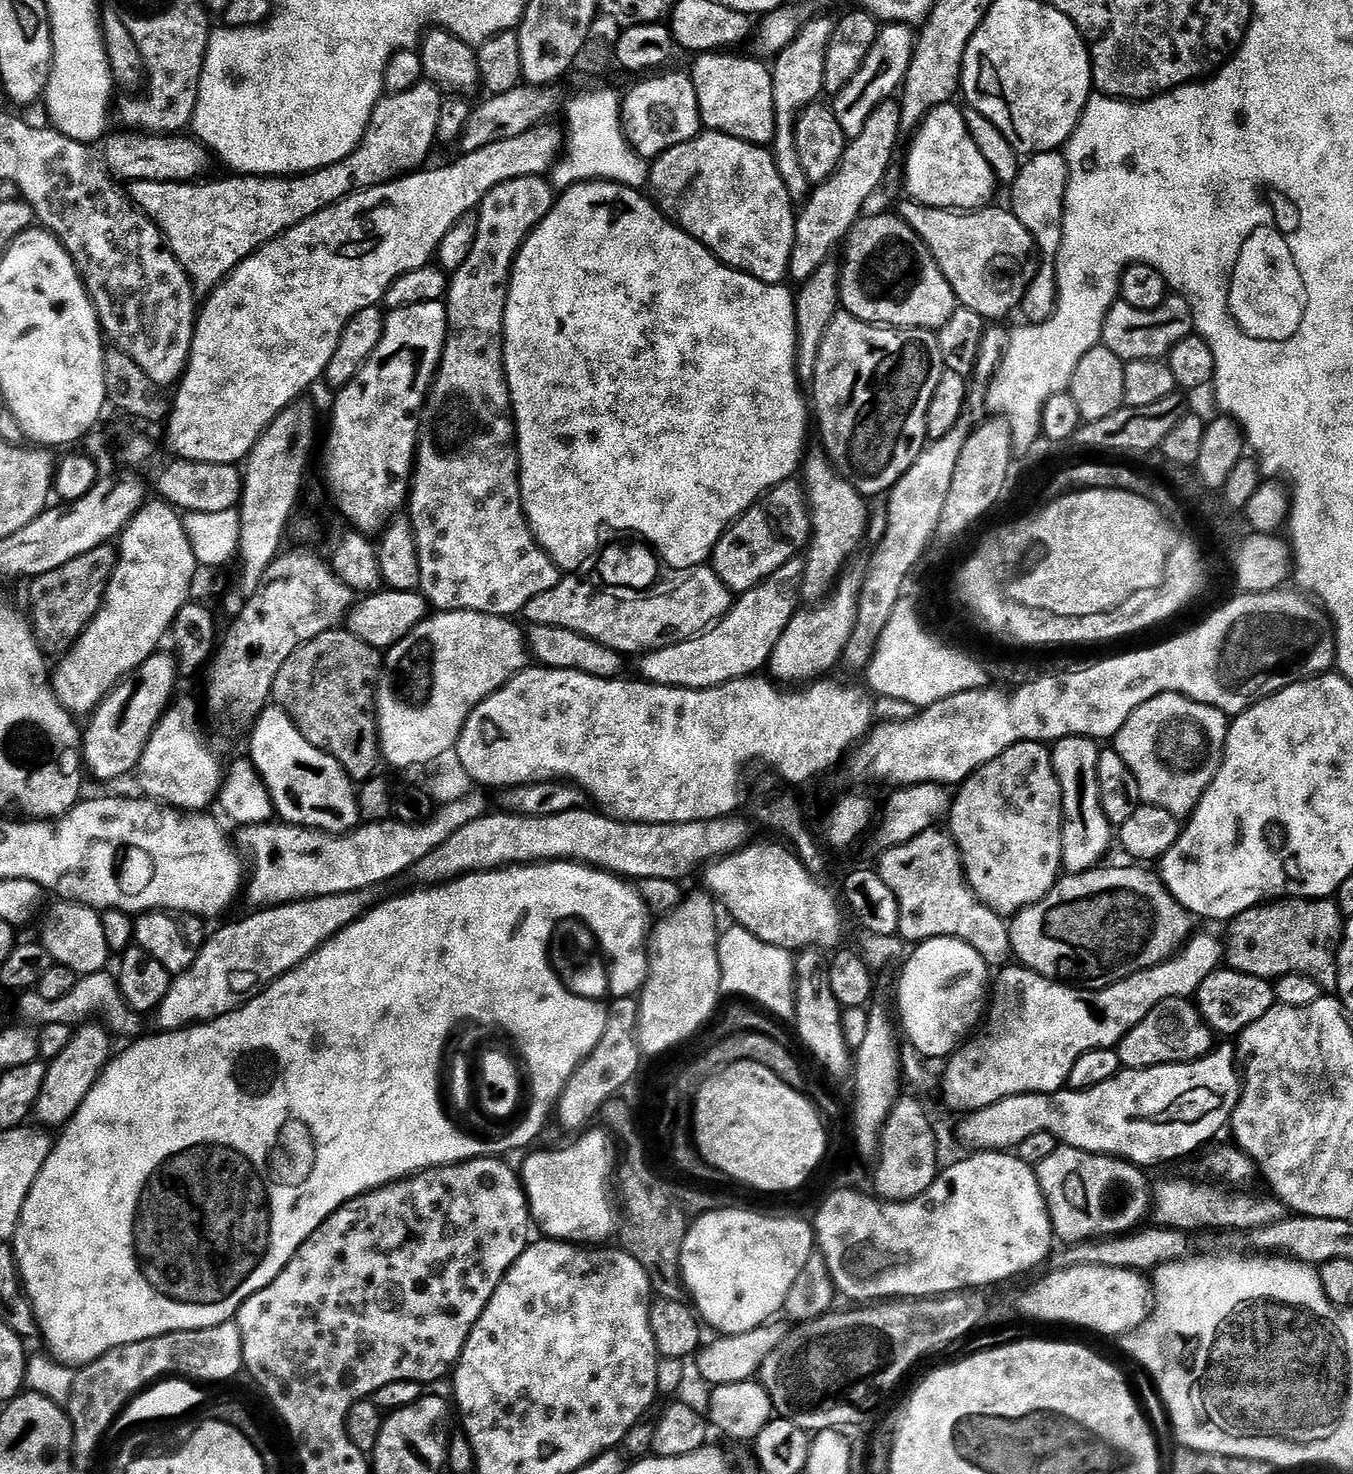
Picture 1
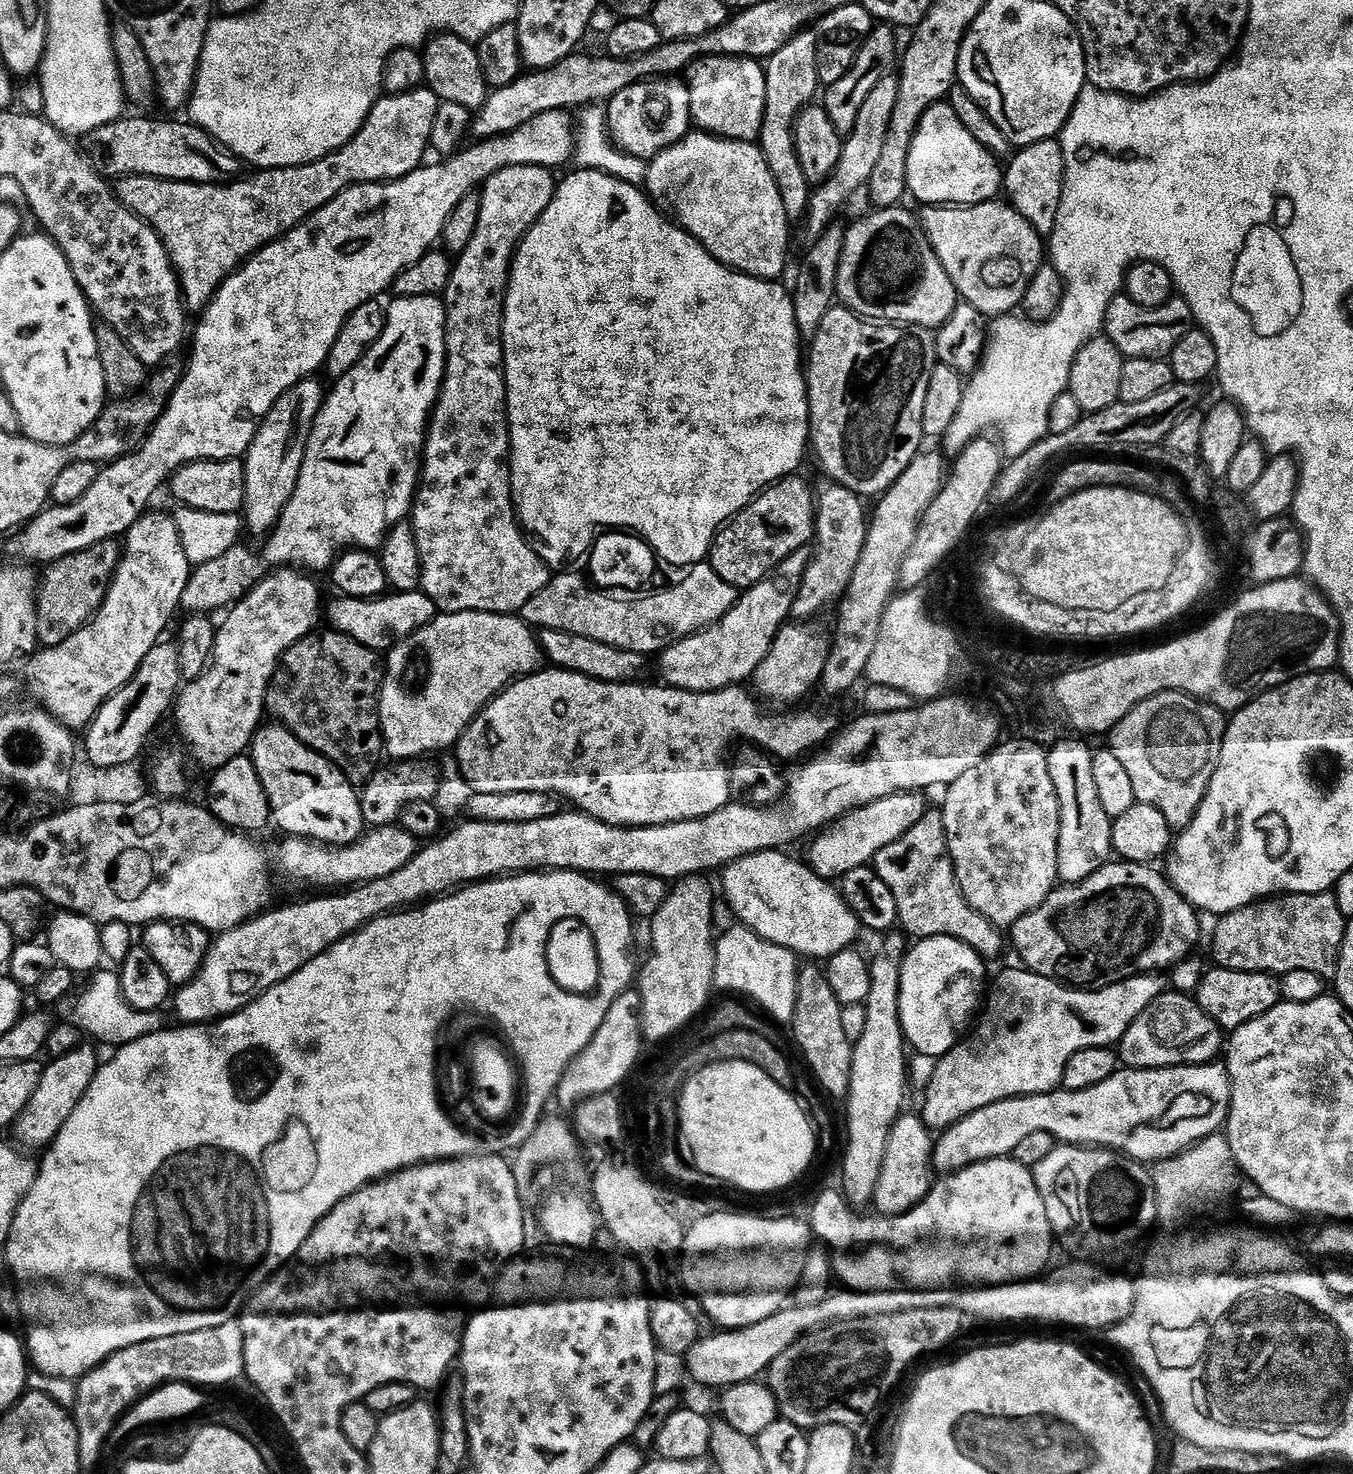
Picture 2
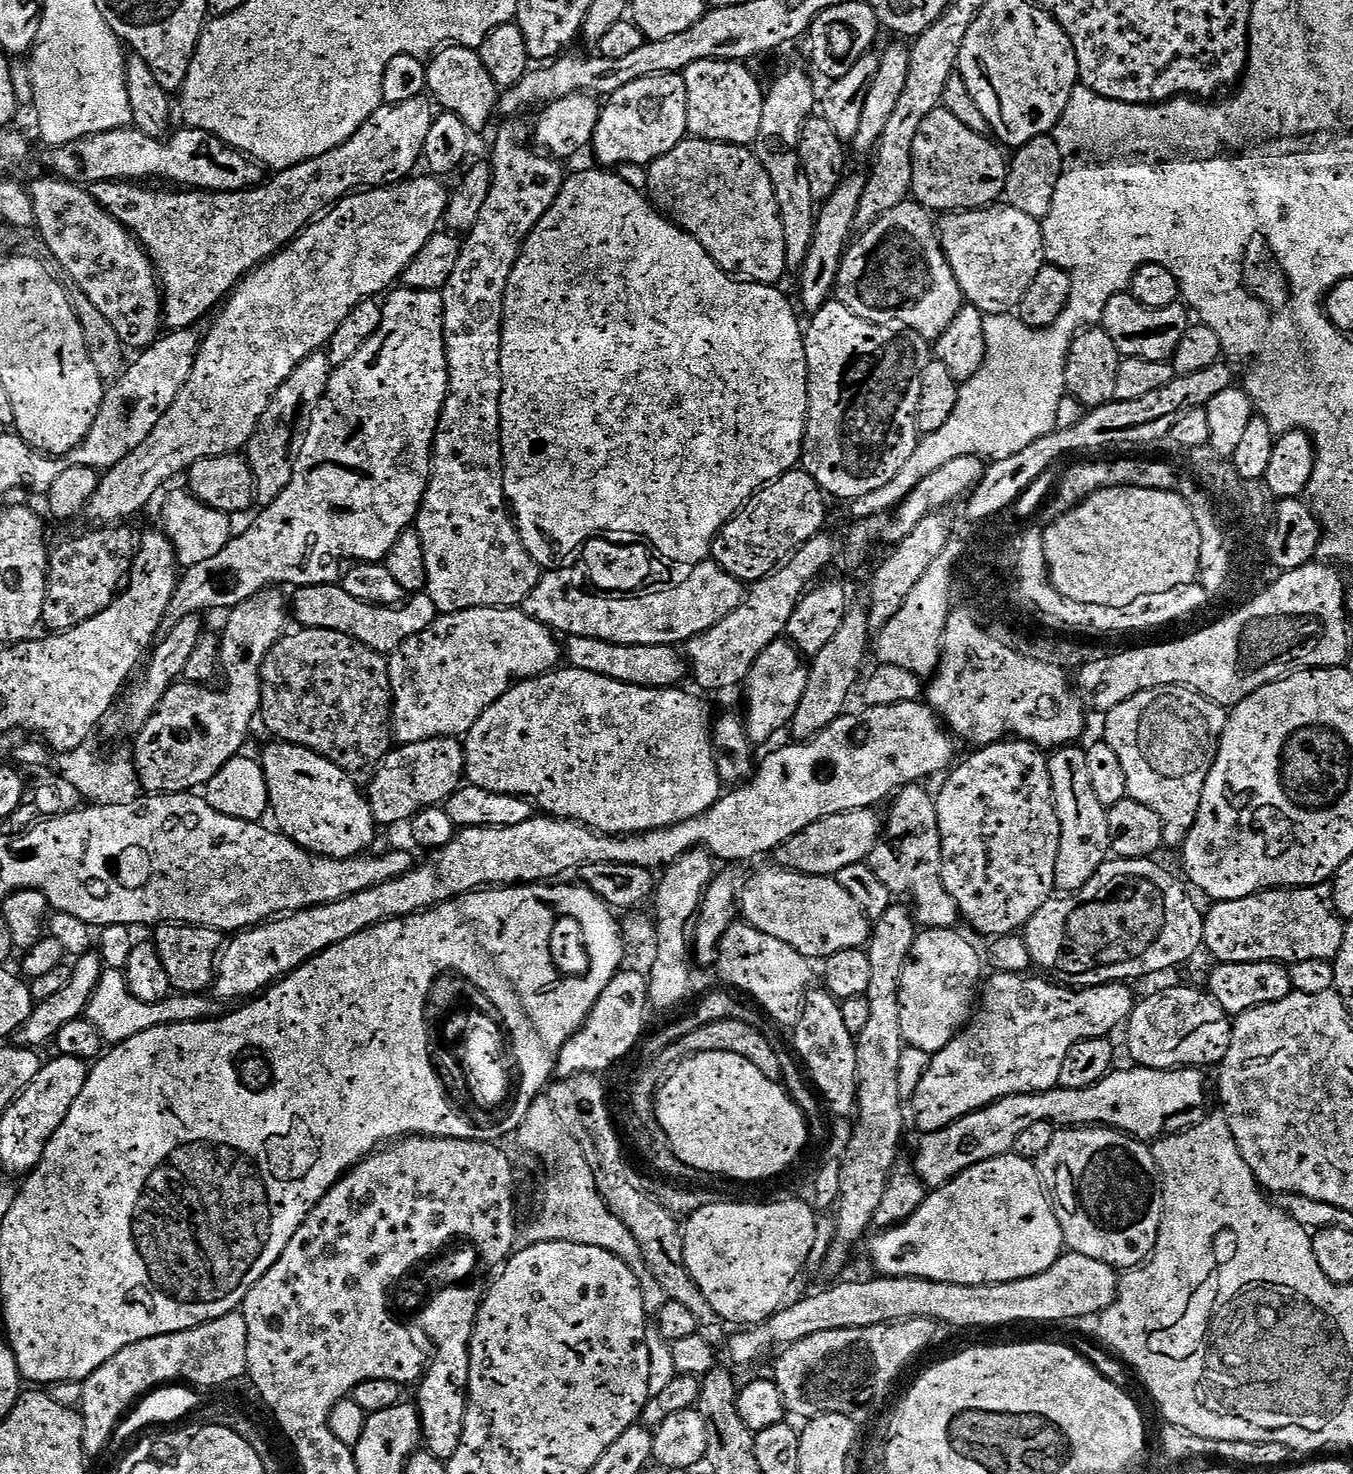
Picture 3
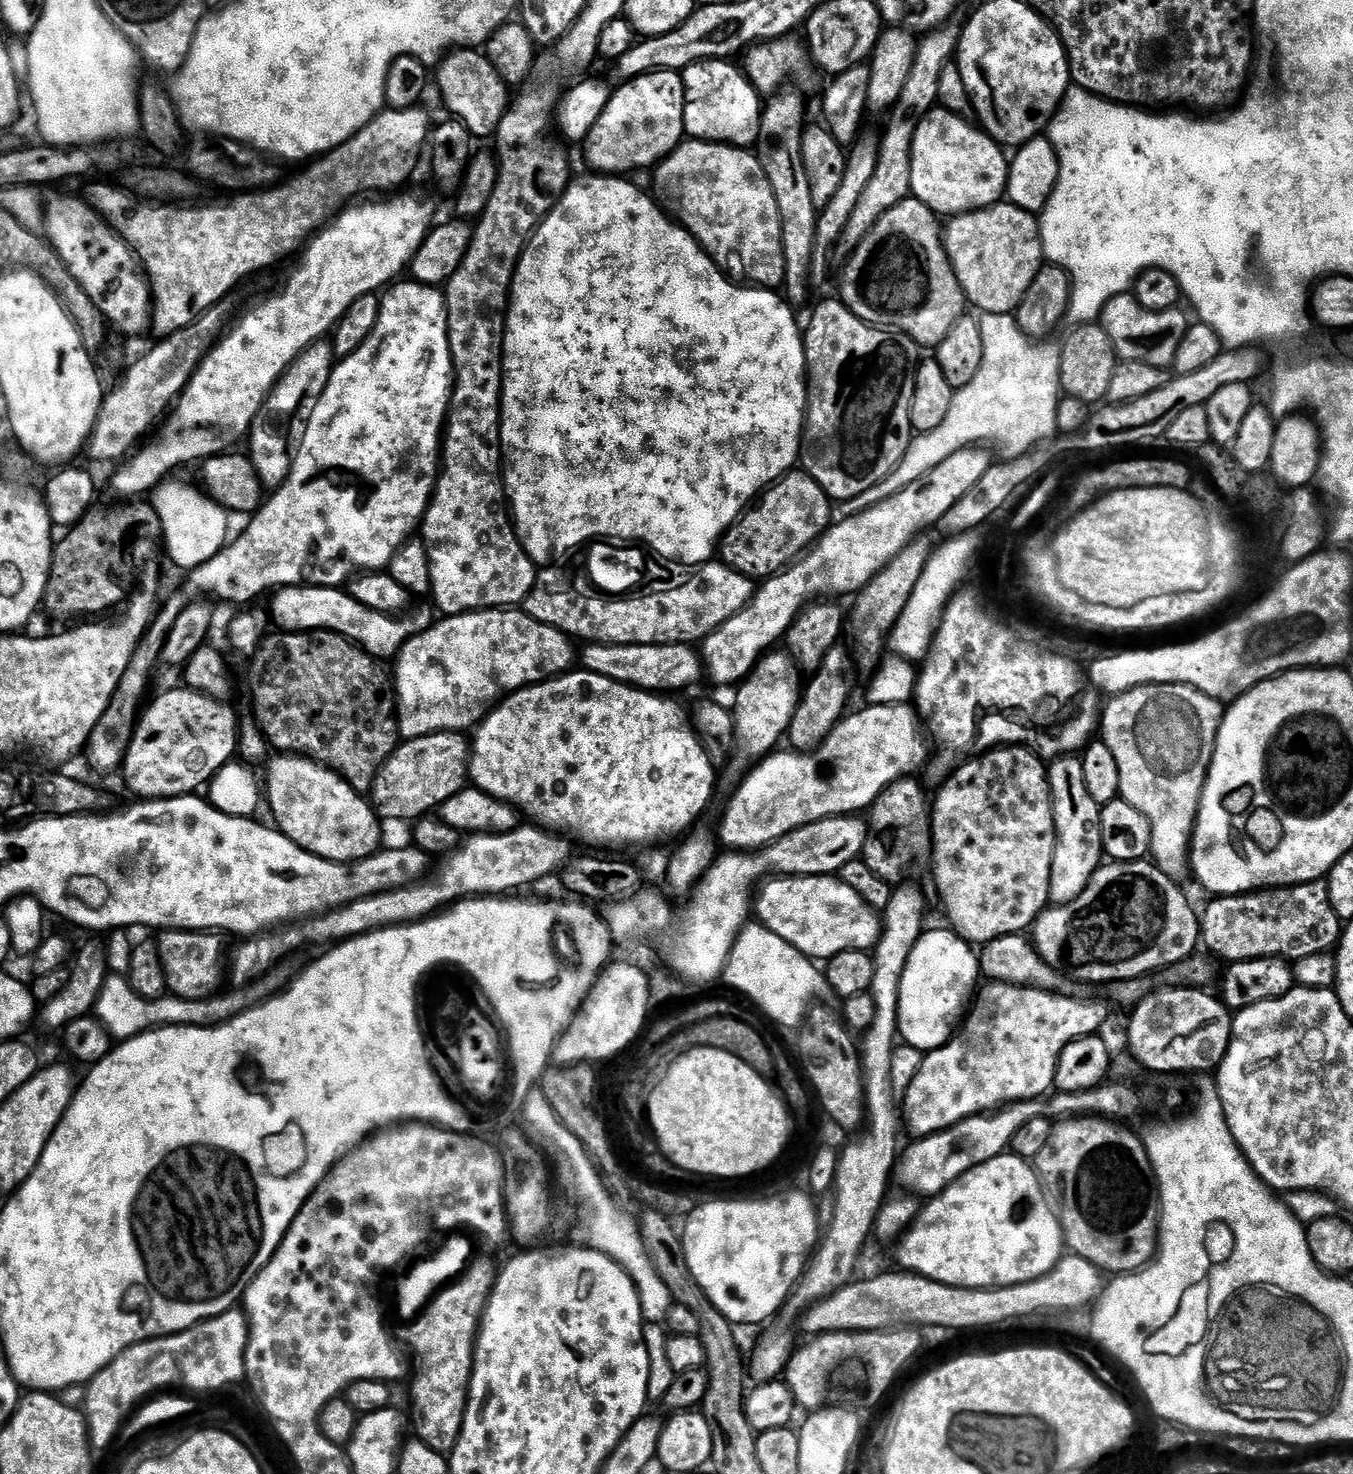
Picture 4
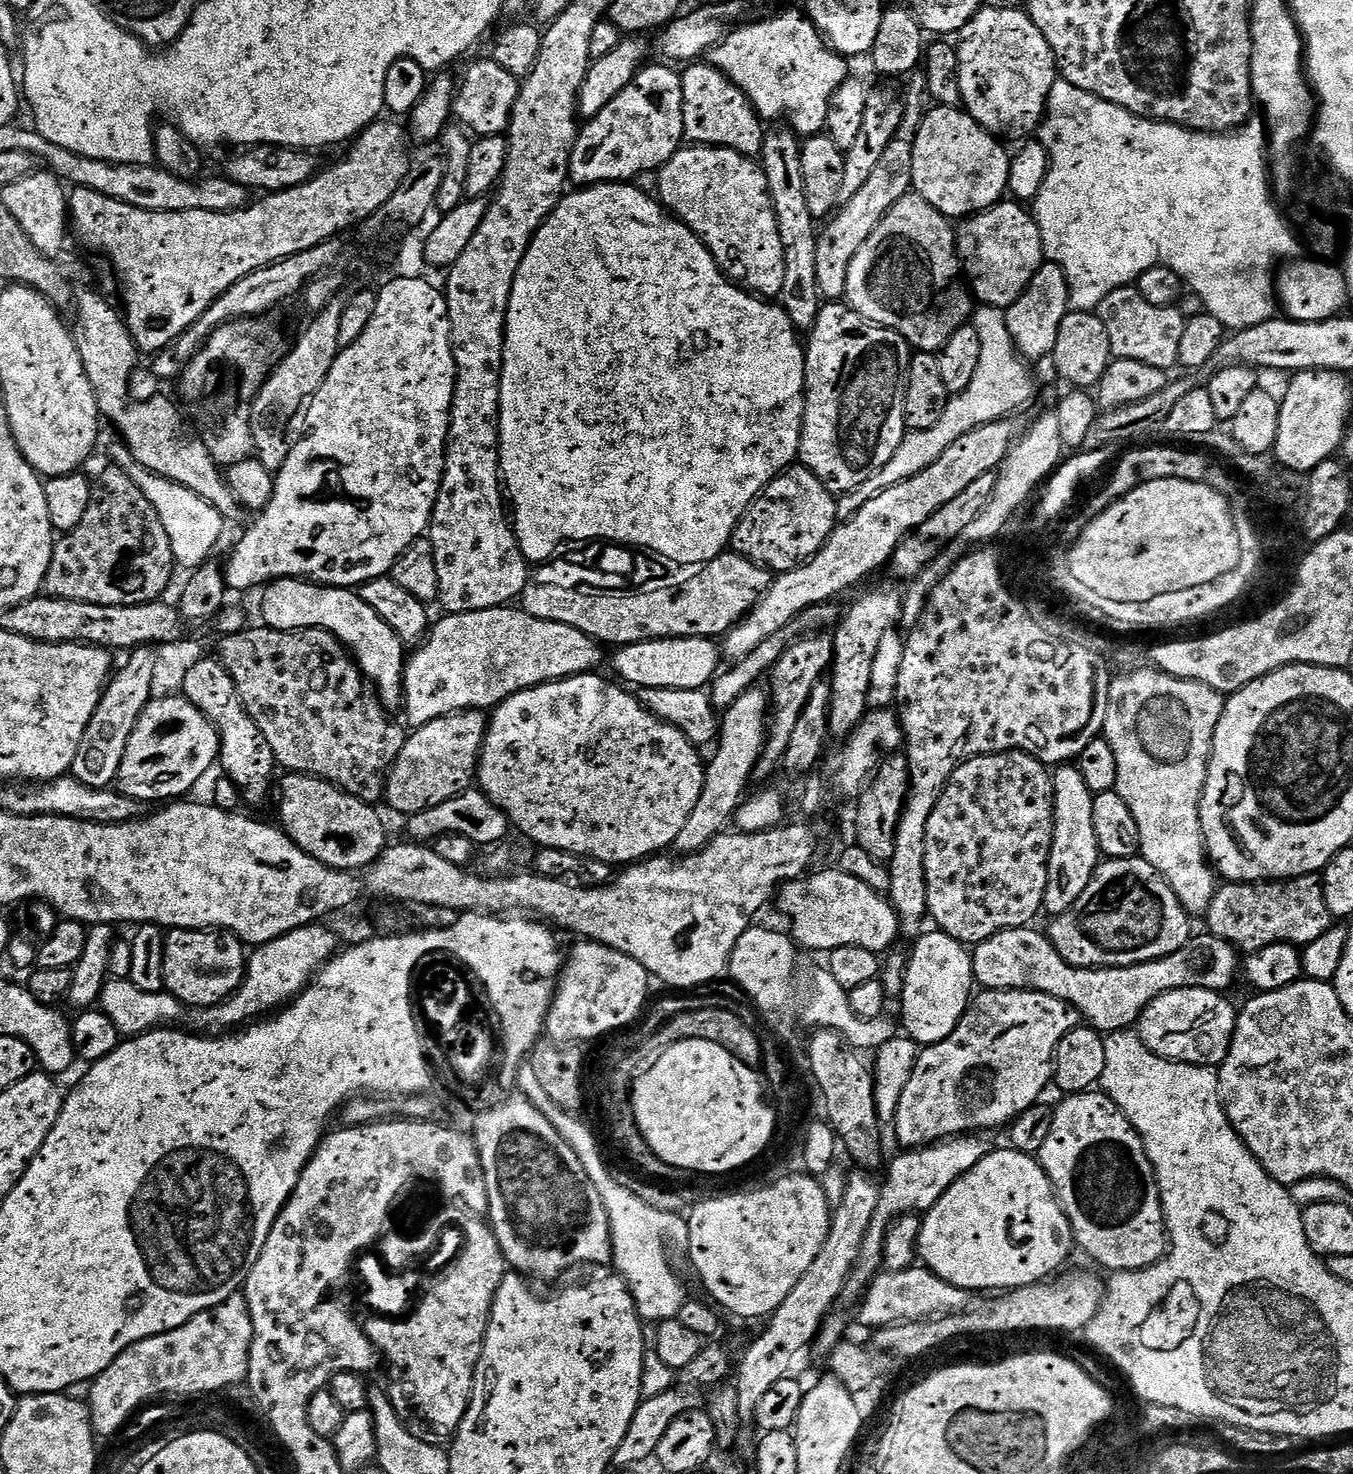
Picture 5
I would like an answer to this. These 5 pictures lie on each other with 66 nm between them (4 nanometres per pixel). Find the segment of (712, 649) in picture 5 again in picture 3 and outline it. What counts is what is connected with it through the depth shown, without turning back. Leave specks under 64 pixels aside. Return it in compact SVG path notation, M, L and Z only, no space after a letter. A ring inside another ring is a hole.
M569 636L566 640L566 660L569 665L578 670L586 670L590 674L608 676L623 684L637 684L643 688L674 688L680 679L689 675L690 668L685 657L680 656L675 647L662 646L622 646L607 644L598 638L585 636Z

